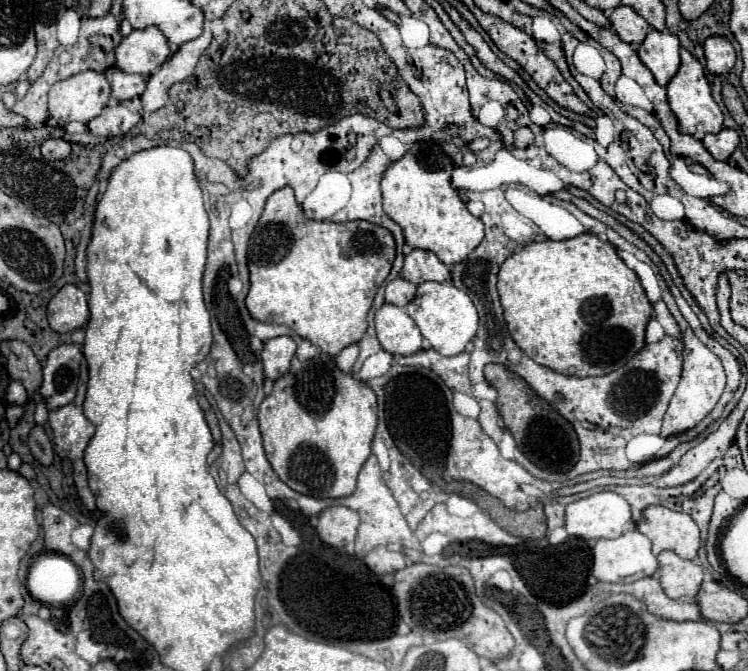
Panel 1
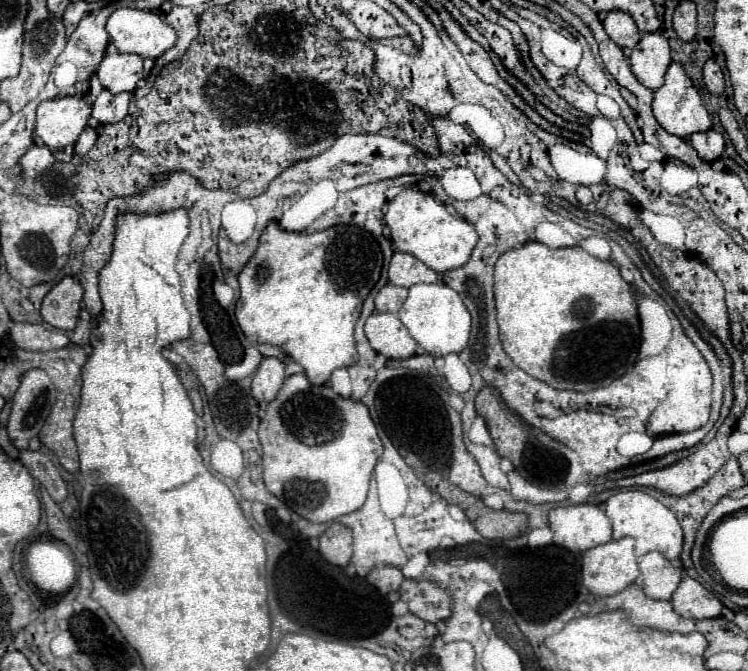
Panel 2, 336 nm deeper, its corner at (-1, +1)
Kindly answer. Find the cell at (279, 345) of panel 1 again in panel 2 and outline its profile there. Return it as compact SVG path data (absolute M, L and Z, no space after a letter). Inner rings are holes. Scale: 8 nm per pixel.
M265 357L253 377L251 395L257 403L269 403L277 397L285 379L285 363L277 357Z

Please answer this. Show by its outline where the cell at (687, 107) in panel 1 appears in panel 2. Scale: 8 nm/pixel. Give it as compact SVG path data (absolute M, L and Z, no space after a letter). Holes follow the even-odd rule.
M679 63L669 65L667 75L665 75L665 85L655 91L655 99L653 99L651 107L653 107L653 115L655 115L657 123L665 131L669 131L671 135L689 137L697 131L709 131L711 129L711 117L709 117L707 109L703 107L697 89L693 87L691 79L685 75L685 71Z

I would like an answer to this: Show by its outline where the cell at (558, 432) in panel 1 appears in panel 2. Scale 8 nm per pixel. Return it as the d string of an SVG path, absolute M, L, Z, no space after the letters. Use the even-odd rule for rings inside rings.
M483 387L475 399L475 409L481 417L485 417L485 423L489 427L489 433L495 441L495 449L501 457L507 457L515 471L531 481L537 487L543 489L569 489L577 485L583 479L583 469L579 463L579 455L573 453L573 449L565 447L563 443L551 439L547 433L527 425L515 411L511 411L497 389L493 387Z

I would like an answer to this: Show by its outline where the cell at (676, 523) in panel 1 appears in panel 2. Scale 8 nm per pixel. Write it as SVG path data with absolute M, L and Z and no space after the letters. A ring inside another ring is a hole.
M619 491L605 501L605 513L607 513L609 521L613 523L613 539L623 539L623 537L635 539L635 555L659 551L667 559L677 561L683 569L680 560L683 531L681 531L677 517L673 517L673 513L661 501L657 501L655 497L651 497L643 491Z

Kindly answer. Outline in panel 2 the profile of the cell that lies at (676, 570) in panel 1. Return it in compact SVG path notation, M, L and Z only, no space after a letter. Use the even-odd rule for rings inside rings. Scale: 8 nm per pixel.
M651 551L637 559L641 569L641 585L647 597L653 599L665 599L669 601L673 591L677 589L683 569L677 561L665 559L661 553Z

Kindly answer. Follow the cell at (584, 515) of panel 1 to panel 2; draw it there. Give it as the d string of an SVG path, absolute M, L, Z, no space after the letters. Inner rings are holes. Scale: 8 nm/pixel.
M579 503L549 511L553 543L573 553L611 541L611 521L601 505Z

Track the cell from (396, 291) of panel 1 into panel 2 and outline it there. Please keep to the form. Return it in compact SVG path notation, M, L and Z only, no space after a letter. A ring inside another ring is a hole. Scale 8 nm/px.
M387 283L375 295L375 309L381 313L397 313L401 309L401 305L405 303L405 297L407 297L405 287L397 287L397 285Z

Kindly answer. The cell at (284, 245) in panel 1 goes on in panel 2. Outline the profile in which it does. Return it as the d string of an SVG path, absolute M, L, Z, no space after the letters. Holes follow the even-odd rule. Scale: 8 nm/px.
M275 221L267 225L251 261L239 273L241 297L235 309L237 323L249 343L269 343L283 349L303 369L313 385L323 385L339 367L349 367L357 359L353 329L359 319L363 297L379 281L383 255L379 243L361 227L337 225L319 233L303 235L283 231Z

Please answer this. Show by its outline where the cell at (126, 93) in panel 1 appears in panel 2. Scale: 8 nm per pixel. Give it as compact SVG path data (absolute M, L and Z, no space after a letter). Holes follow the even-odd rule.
M103 89L93 103L91 117L101 125L119 123L127 115L127 107L129 107L129 93L113 95L107 89Z

